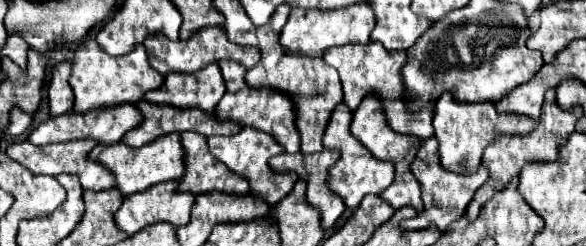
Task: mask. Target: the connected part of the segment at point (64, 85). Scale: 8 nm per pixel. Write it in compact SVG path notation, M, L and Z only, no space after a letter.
M61 62L53 68L53 78L49 82L49 106L53 116L69 112L73 106L73 90L67 82L69 72L71 72L69 62Z

